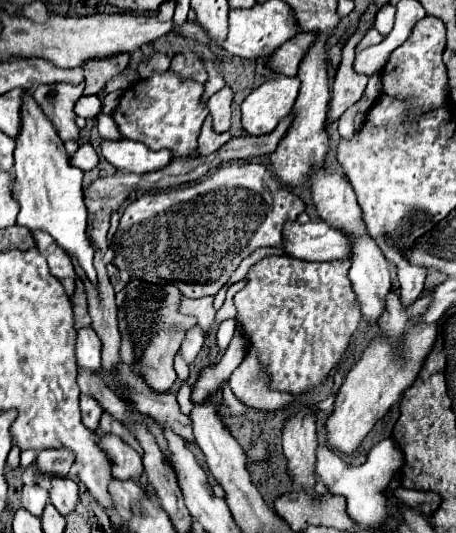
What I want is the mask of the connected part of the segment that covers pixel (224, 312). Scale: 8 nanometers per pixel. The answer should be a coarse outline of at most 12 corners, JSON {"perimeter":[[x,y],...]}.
{"perimeter":[[246,279],[232,284],[223,306],[216,312],[218,323],[236,316],[235,293],[242,290]]}

